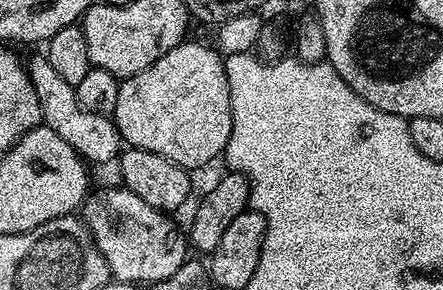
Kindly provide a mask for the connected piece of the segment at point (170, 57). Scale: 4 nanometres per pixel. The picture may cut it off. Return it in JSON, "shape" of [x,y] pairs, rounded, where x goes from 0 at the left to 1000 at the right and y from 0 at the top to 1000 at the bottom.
{"shape":[[[418,134],[413,152],[393,159],[393,172],[375,172],[375,186],[330,228],[330,241],[278,266],[257,390],[262,441],[282,500],[339,517],[339,531],[366,531],[366,545],[427,586],[451,579],[476,552],[494,555],[519,490],[524,445],[519,283],[506,238],[508,197],[476,148],[449,152],[433,134]]]}

